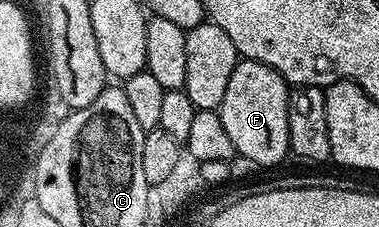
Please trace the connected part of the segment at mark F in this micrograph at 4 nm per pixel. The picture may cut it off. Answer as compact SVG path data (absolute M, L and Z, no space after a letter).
M237 60L234 75L226 87L226 99L218 110L222 127L230 134L237 154L256 165L276 165L289 156L288 95L290 86L277 69L257 61Z

